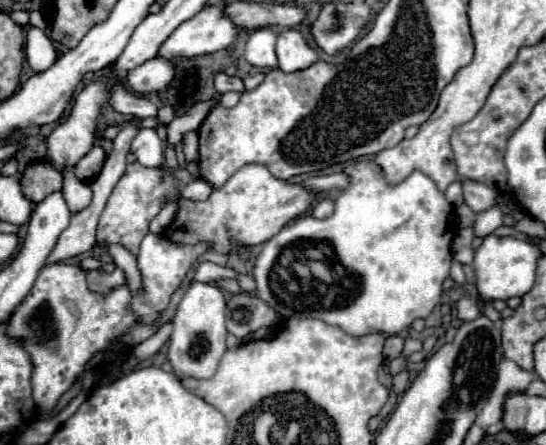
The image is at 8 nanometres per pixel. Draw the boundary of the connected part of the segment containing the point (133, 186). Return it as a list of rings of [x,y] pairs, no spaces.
[[[138,162],[128,164],[124,176],[114,186],[108,204],[100,216],[96,242],[102,248],[108,248],[110,244],[122,244],[128,252],[138,256],[140,242],[148,234],[148,222],[168,204],[178,200],[178,178],[172,174],[172,170],[162,168],[142,168]]]

